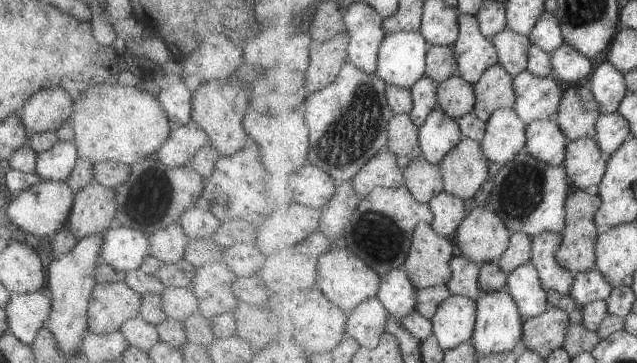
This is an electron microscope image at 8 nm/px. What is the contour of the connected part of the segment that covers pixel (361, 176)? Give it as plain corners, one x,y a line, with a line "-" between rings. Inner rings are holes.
388,147
380,150
352,180
362,198
370,195
376,187
401,188
406,183
399,159

